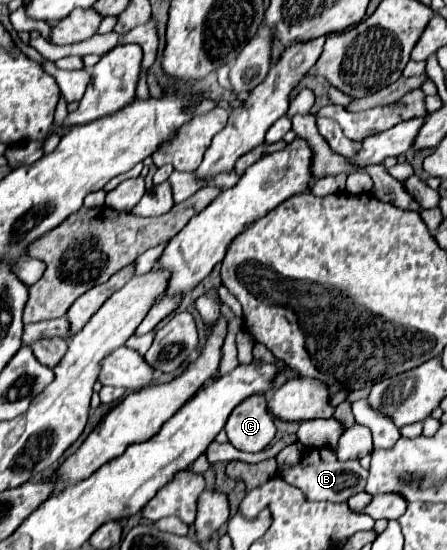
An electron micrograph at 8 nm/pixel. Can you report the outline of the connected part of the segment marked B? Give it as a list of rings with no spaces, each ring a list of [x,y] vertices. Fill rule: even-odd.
[[[310,446],[310,448],[304,448],[304,454],[300,458],[300,466],[292,466],[288,470],[282,470],[280,476],[282,476],[284,482],[288,482],[292,486],[298,486],[302,490],[302,494],[312,502],[318,502],[318,500],[346,502],[352,494],[364,490],[368,470],[364,470],[358,464],[358,460],[340,462],[336,458],[336,452],[332,448],[328,448],[328,446],[322,446],[322,448]]]

